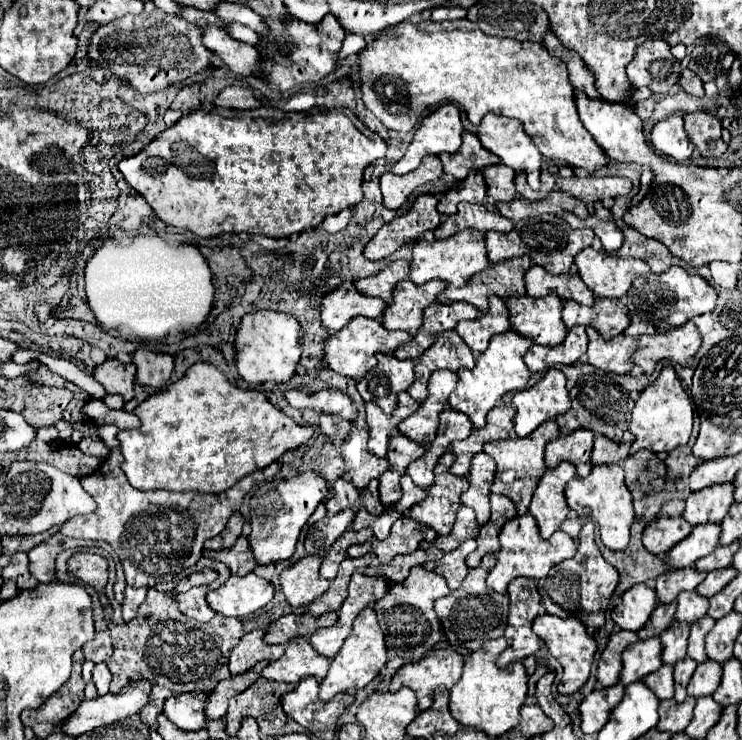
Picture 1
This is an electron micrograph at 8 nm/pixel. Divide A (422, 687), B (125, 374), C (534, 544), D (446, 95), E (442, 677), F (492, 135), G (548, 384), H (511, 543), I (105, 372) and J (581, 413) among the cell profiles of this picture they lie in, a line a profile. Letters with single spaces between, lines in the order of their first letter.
A E
B I
C H
D
F
G
J

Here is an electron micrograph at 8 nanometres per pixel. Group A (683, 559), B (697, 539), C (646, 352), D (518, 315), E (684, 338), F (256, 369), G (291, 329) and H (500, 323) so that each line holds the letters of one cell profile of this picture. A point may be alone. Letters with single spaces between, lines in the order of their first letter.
A B
C E
D
F G
H

